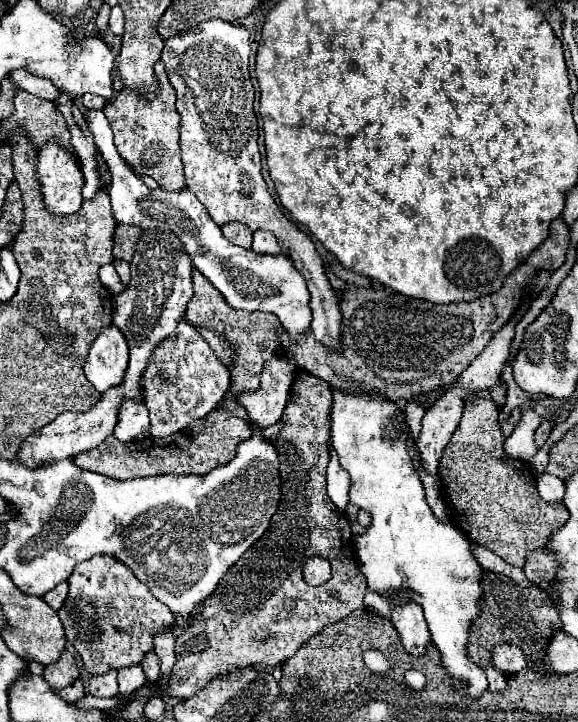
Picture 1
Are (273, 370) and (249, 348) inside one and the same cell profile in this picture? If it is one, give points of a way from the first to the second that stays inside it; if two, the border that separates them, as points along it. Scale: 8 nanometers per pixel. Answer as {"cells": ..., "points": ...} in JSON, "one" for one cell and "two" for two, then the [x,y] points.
{"cells":"two","points":[[249,422],[248,414],[245,412],[244,407],[236,403],[235,398],[244,391],[254,392],[258,389],[263,366],[270,359],[286,357]]}

